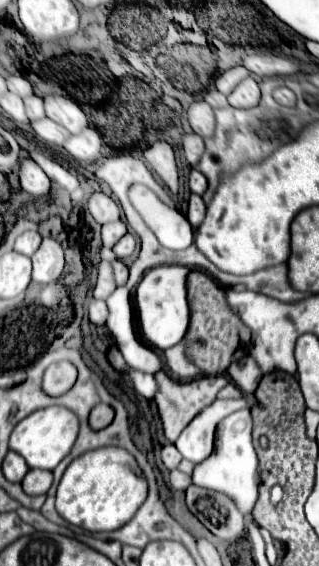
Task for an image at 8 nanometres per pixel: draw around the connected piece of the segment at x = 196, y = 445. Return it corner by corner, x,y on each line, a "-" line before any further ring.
239,398
239,400
215,400
215,404
203,408
203,412
199,412
195,420
191,420
191,424
181,432
181,436
175,442
181,456
191,460
193,464
201,464
205,458
209,458
213,452
213,430
217,422
245,406
247,400

